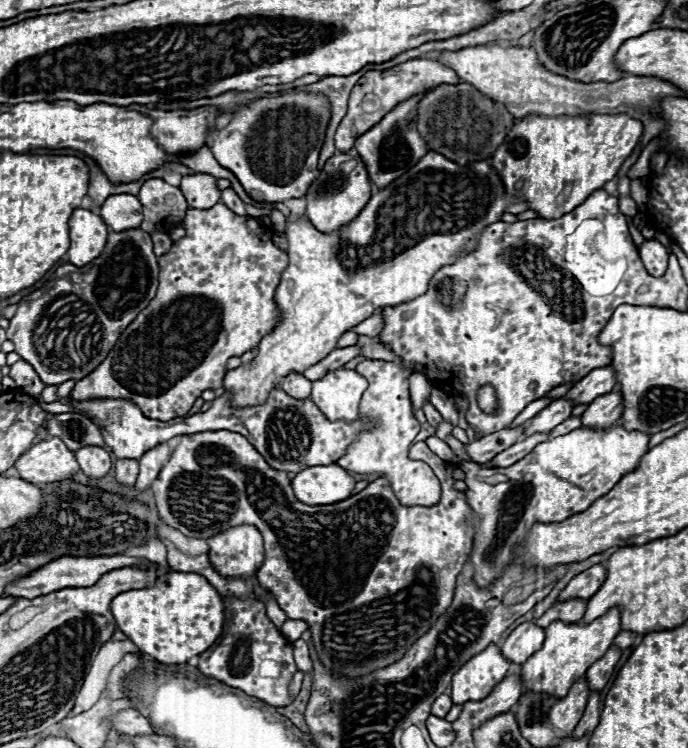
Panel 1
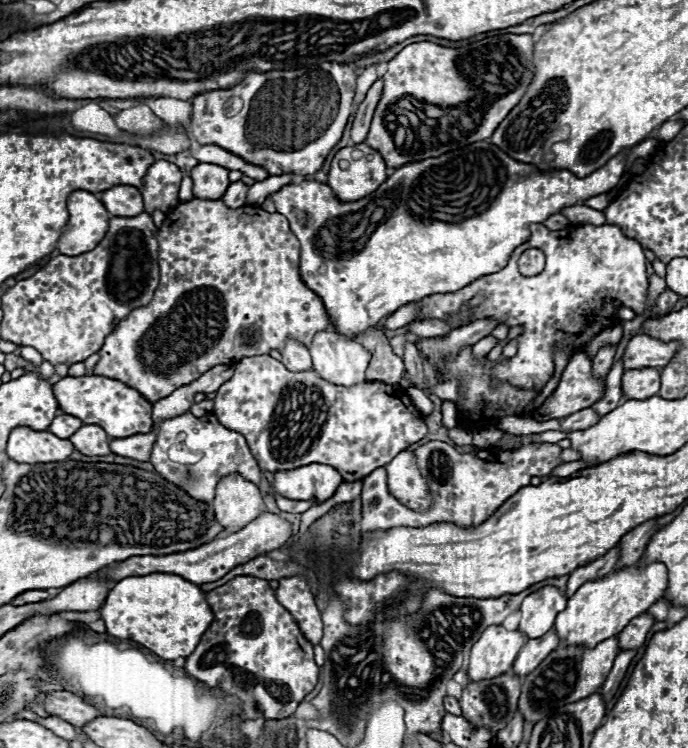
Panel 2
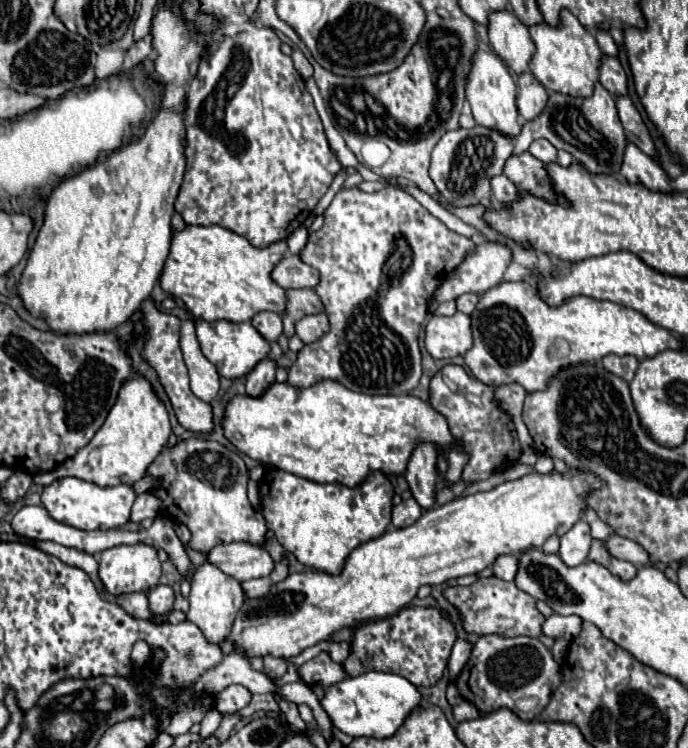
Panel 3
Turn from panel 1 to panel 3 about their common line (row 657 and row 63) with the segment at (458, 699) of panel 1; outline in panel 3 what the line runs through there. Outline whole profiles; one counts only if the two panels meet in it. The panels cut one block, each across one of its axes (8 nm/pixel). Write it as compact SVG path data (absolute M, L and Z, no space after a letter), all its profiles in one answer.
M484 50L476 52L466 82L466 98L472 106L472 114L478 126L492 128L508 138L516 138L520 134L522 124L518 120L518 108L516 108L516 82L506 64L494 52L484 52Z

